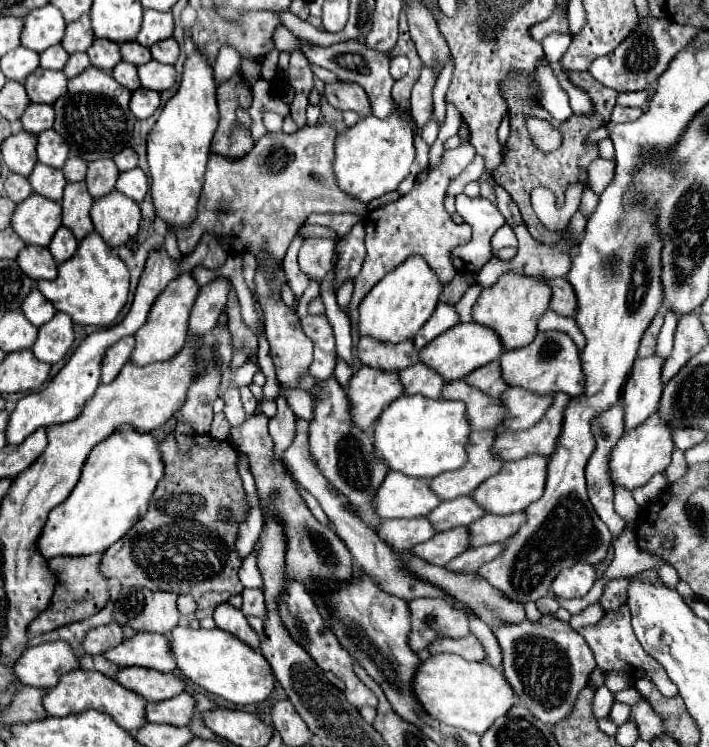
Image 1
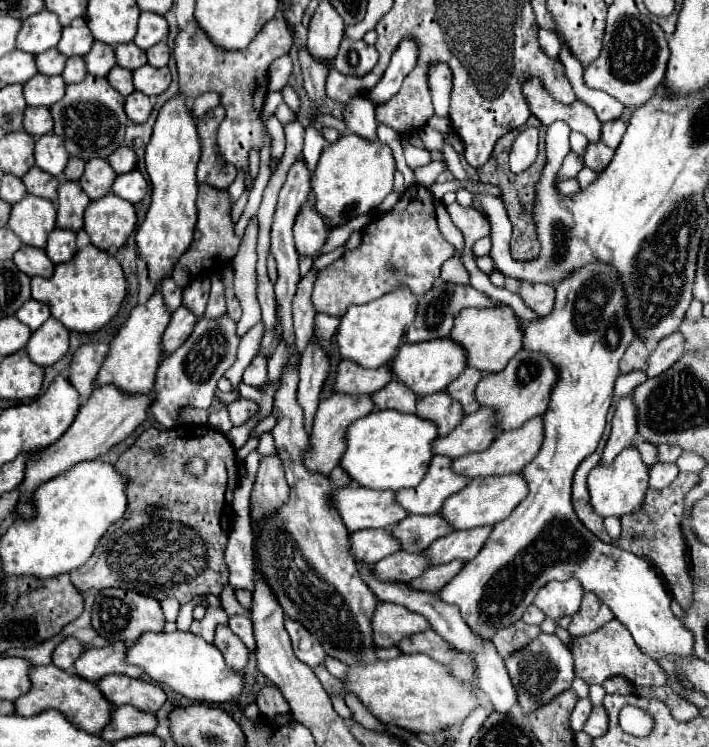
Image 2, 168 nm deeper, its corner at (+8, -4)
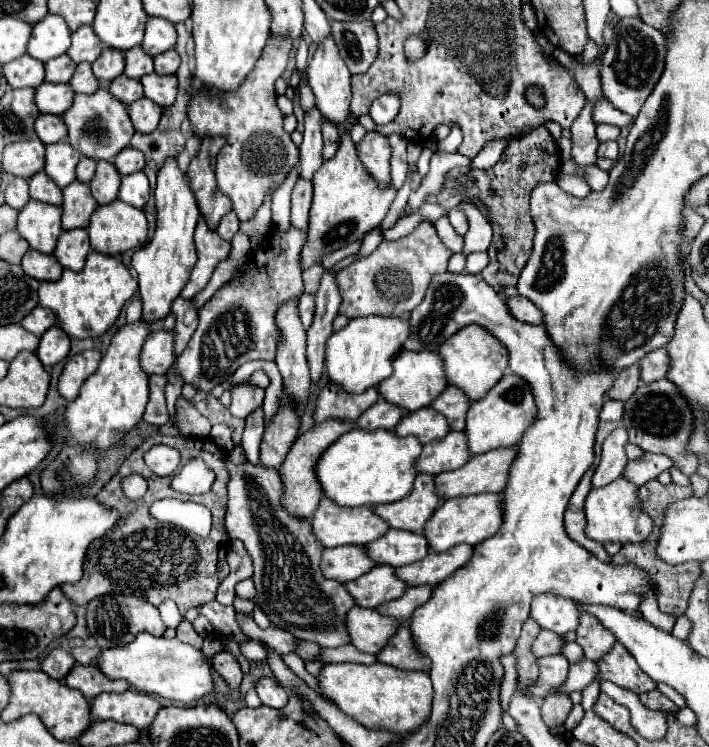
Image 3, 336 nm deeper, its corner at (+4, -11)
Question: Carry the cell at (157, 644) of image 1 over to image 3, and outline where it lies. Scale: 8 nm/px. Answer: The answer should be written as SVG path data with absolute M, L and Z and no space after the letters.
M93 664L89 666L75 666L67 676L65 676L65 686L79 690L87 700L93 700L97 694L101 692L125 692L129 688L129 684L125 684L125 680L105 680L105 676L101 676L101 672L97 672L97 668L93 668Z

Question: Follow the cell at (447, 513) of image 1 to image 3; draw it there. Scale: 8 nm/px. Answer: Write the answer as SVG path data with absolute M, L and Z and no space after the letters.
M387 530L381 538L369 542L365 552L375 564L389 564L399 568L423 560L427 552L427 540L423 534Z

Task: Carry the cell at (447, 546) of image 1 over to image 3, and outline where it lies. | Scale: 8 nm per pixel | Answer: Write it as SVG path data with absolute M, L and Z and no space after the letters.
M385 564L373 566L369 572L345 584L347 592L353 596L355 604L361 608L379 608L381 604L395 600L405 592L405 584L397 580L395 568Z

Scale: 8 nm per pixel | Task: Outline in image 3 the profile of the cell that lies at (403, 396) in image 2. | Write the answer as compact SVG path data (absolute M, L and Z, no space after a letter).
M377 400L371 408L367 408L359 420L357 420L357 428L361 430L393 430L397 426L397 422L401 420L405 412L401 412L401 408L393 408L393 404L385 404L385 400Z

